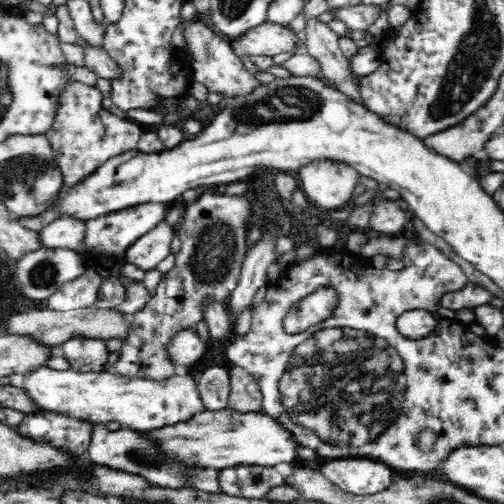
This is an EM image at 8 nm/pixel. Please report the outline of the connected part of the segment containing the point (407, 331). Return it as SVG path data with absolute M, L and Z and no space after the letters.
M424 309L409 310L396 318L396 329L399 334L410 340L429 337L437 329L440 319L434 318L431 312Z

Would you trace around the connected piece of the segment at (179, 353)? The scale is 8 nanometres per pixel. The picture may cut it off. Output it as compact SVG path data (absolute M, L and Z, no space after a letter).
M195 328L181 330L177 333L165 346L168 359L178 369L189 370L204 354L206 343L197 336Z

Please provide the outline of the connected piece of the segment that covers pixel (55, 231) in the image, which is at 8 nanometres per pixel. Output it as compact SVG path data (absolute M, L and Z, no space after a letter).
M59 217L38 231L40 246L49 249L82 250L85 222L72 217Z

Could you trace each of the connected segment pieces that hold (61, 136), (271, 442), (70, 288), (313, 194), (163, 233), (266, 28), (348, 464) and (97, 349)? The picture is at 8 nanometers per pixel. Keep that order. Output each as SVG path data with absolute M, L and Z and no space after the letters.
M70 81L54 103L54 123L44 136L50 141L52 159L62 173L66 188L90 176L109 158L117 157L126 151L136 151L138 141L145 131L145 127L127 119L122 113L104 109L103 99L104 96L97 87Z
M226 407L217 411L204 411L195 414L189 421L146 433L159 442L165 456L200 468L209 466L221 470L238 464L274 467L282 462L299 460L296 455L299 444L293 434L277 418L263 410L241 413Z
M88 270L82 276L62 284L47 298L49 309L69 311L92 307L98 296L98 288L103 276L97 270Z
M330 160L314 161L295 172L301 190L316 207L336 210L352 202L354 188L360 180L356 169Z
M166 221L150 229L138 238L128 250L125 250L124 262L136 264L142 270L152 270L170 254L170 242L174 236L173 226Z
M267 20L264 24L250 29L239 41L230 43L234 53L243 58L254 55L273 57L292 52L300 44L299 38L304 39L303 33L295 32L290 26Z
M332 460L317 469L338 488L357 495L382 492L395 481L388 466L370 460Z
M73 337L62 344L63 356L69 361L72 369L82 372L102 372L109 370L104 364L107 362L109 351L107 342L96 338Z

